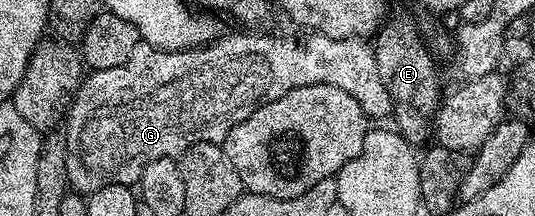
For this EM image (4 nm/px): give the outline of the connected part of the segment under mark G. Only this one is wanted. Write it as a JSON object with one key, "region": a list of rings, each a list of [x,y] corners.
{"region":[[[224,34],[213,40],[211,44],[198,48],[184,48],[181,52],[167,52],[161,48],[152,48],[149,44],[142,42],[122,66],[114,66],[110,70],[102,70],[101,72],[93,71],[91,73],[92,77],[89,80],[87,77],[81,83],[76,90],[76,95],[70,101],[71,107],[73,109],[76,107],[80,112],[84,112],[89,108],[89,112],[84,112],[80,116],[81,132],[76,132],[76,124],[72,120],[65,119],[62,124],[64,141],[66,142],[66,174],[68,175],[69,185],[81,194],[91,194],[97,192],[100,187],[110,186],[111,184],[135,185],[139,181],[142,170],[146,170],[146,166],[150,162],[167,156],[178,158],[190,145],[198,142],[220,144],[226,138],[226,134],[230,134],[230,130],[234,126],[238,126],[238,122],[246,122],[246,118],[250,118],[250,114],[254,114],[254,110],[258,110],[265,100],[282,98],[282,94],[286,94],[292,88],[297,88],[298,86],[314,86],[315,84],[338,86],[338,90],[346,90],[346,94],[354,94],[354,98],[357,99],[363,112],[372,120],[382,118],[393,111],[389,91],[386,90],[386,86],[382,83],[382,78],[379,77],[375,49],[365,39],[361,37],[326,38],[315,34],[308,34],[305,37],[301,44],[295,44],[294,41],[283,40],[280,36],[227,36],[227,34]]]}

